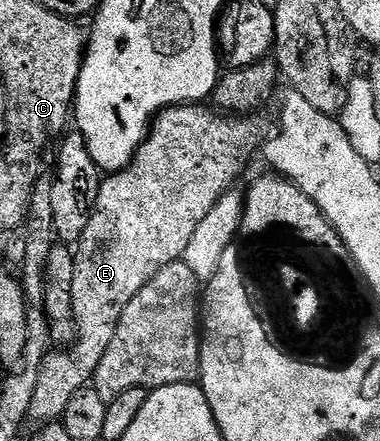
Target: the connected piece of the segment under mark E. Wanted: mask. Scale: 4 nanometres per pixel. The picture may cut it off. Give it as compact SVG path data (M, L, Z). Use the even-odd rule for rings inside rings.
M205 103L170 105L153 118L149 134L128 167L102 180L87 231L83 231L81 240L75 245L77 262L71 295L75 299L77 338L72 345L51 351L43 359L35 379L35 395L31 398L30 422L60 422L67 411L67 403L92 382L99 363L103 363L103 355L107 355L107 347L111 347L111 339L115 339L115 327L123 311L127 311L127 303L131 303L163 267L184 258L187 243L191 243L191 235L195 235L199 223L207 219L211 207L219 203L222 195L236 186L233 184L240 179L253 152L262 148L261 125L256 119L253 115L226 115Z

